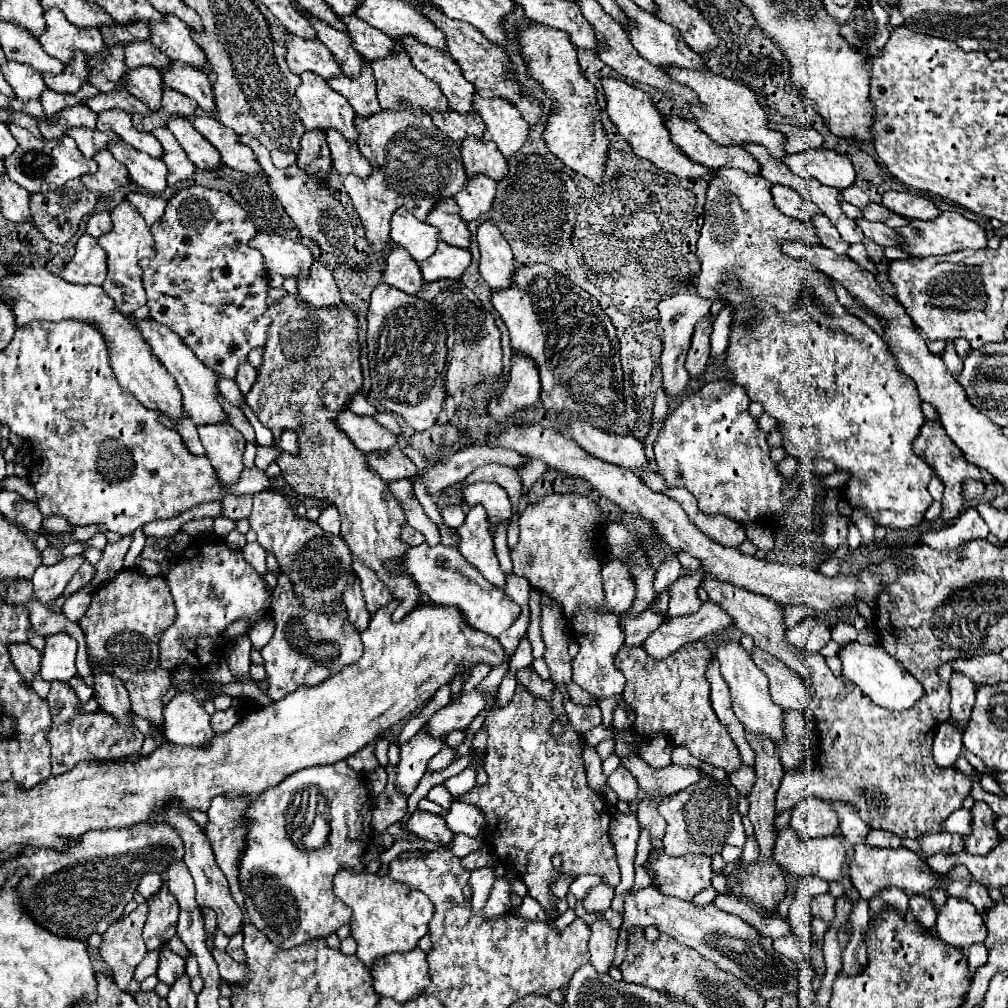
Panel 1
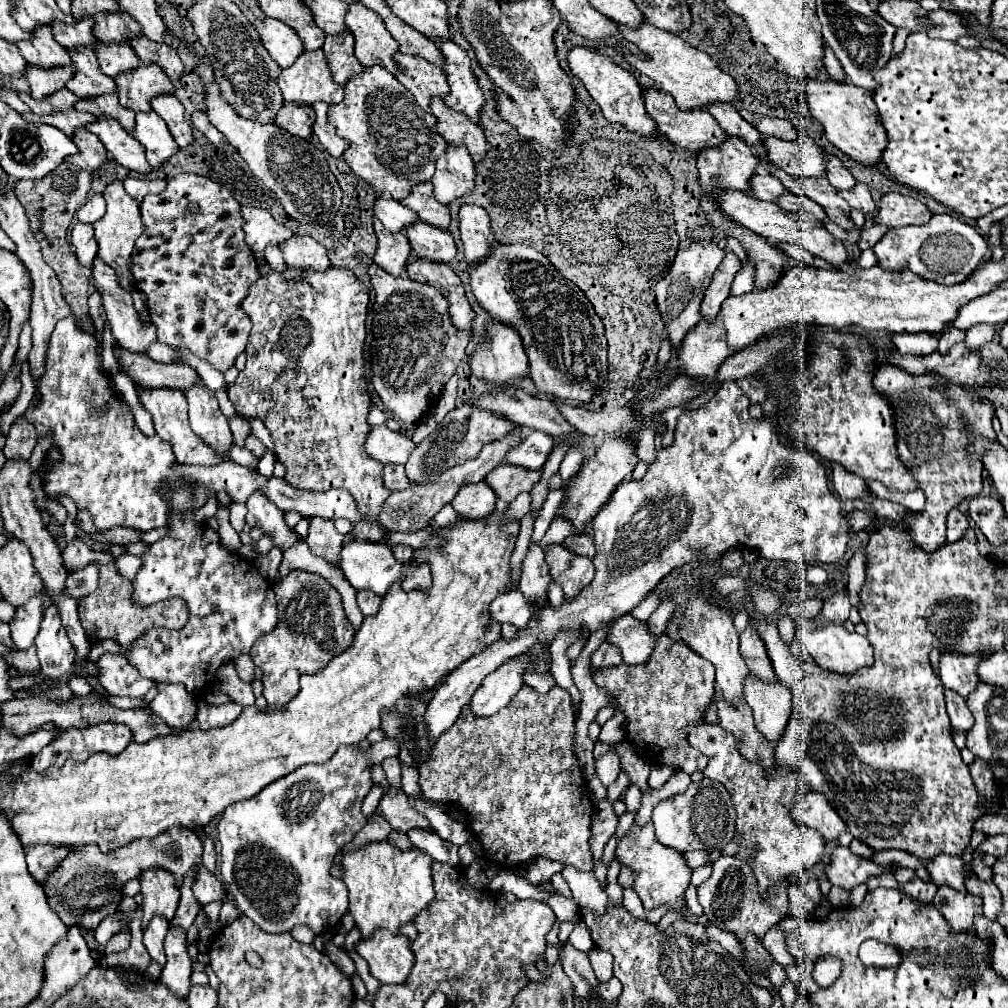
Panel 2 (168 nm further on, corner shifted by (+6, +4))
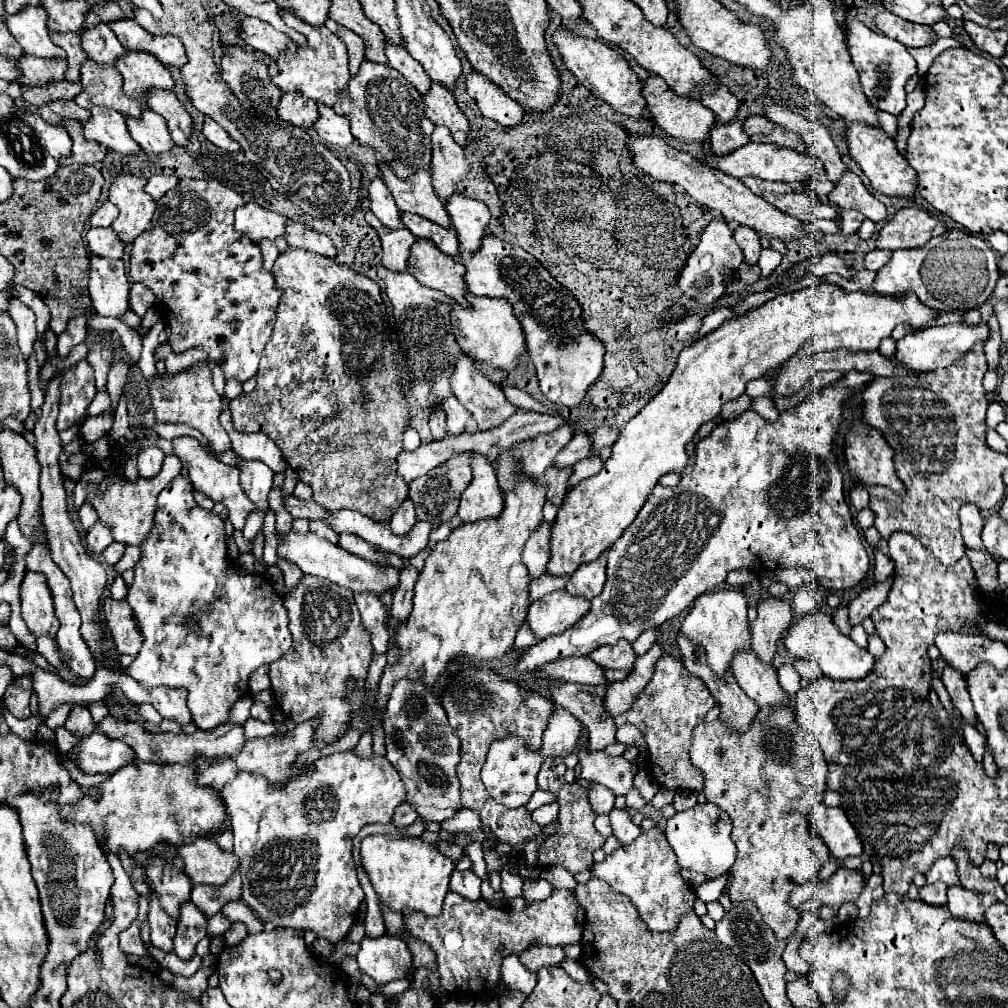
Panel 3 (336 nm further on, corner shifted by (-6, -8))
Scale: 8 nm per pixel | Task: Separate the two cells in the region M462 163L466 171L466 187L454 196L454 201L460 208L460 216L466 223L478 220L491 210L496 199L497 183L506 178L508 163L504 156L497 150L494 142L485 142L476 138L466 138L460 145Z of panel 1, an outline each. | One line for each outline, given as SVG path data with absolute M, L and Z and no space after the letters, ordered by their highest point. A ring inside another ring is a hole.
M466 138L460 145L462 163L467 178L485 174L496 183L508 174L508 163L497 150L494 142L485 142L476 138Z
M485 174L466 179L466 187L454 196L460 216L466 223L478 220L491 210L496 199L497 183Z

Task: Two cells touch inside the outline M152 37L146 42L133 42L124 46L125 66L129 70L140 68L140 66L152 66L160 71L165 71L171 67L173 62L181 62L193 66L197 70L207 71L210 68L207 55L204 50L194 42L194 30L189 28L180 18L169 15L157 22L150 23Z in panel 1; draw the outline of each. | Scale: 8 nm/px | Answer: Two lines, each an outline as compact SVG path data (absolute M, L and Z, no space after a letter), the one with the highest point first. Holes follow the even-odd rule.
M169 15L150 23L150 29L152 37L149 41L156 46L157 50L168 56L170 61L188 64L202 71L210 68L204 50L194 42L194 30L180 18Z
M150 41L133 42L124 46L125 66L129 70L140 68L140 66L152 66L160 71L165 71L171 67L172 61L164 53L157 50Z

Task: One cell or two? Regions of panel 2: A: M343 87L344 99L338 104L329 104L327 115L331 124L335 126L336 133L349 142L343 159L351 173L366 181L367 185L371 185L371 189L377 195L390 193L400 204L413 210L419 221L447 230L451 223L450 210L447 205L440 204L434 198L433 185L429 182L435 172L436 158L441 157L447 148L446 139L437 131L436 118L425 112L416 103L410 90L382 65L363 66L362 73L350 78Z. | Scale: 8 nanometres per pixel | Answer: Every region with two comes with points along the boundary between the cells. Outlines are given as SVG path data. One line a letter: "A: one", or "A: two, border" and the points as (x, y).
A: two, border (428, 181), (420, 181), (407, 195), (399, 200)

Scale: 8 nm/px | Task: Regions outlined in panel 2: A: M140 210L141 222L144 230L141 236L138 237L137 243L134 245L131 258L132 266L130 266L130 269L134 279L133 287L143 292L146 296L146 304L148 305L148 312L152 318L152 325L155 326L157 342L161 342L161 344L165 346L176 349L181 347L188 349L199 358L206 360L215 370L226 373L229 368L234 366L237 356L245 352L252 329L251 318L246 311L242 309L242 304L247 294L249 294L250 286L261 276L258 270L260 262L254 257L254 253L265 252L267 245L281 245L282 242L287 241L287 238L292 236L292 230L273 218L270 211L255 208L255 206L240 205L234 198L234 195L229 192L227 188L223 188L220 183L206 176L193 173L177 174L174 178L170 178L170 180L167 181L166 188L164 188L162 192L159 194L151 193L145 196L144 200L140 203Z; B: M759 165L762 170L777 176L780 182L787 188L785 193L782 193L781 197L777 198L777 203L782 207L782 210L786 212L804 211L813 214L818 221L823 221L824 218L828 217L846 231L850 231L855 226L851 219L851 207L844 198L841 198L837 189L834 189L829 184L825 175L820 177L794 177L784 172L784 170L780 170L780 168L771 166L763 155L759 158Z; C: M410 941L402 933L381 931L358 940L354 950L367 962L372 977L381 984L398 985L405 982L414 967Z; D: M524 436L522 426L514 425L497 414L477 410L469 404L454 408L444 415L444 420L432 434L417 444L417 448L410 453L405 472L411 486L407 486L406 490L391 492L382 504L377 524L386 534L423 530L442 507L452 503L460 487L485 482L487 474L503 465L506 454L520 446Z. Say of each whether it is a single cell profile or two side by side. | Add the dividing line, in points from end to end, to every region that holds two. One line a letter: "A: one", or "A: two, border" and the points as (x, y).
A: two, border (241, 205), (239, 207), (243, 220), (241, 229), (244, 233), (245, 244), (253, 253)
B: two, border (786, 189), (804, 194), (813, 199), (824, 210), (826, 216)
C: one
D: two, border (516, 425), (500, 439), (489, 441), (475, 457), (448, 468), (437, 480), (411, 483)

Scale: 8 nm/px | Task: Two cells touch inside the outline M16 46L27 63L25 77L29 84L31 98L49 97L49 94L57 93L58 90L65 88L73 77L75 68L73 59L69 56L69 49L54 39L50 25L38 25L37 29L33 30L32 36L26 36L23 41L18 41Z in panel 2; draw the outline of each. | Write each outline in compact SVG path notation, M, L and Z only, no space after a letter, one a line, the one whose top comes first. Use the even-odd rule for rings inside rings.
M38 25L32 36L26 36L16 43L26 63L41 69L53 69L58 66L73 65L69 49L54 39L50 25Z
M27 63L25 77L30 88L30 96L35 99L49 97L49 94L57 93L66 87L73 77L74 66L58 66L53 69L41 69L38 66Z

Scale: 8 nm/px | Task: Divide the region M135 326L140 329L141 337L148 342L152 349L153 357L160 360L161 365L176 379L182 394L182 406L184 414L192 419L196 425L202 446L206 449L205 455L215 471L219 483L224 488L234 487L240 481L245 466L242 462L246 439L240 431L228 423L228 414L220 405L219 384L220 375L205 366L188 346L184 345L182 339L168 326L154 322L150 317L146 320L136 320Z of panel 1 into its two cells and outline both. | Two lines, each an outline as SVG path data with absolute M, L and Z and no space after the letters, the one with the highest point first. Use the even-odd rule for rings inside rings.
M150 317L146 320L136 320L135 326L140 329L141 337L148 342L149 349L152 349L153 357L160 360L161 365L176 379L182 394L182 406L184 414L192 419L196 427L204 424L228 423L228 414L225 414L224 407L220 405L219 384L220 375L205 366L188 346L184 345L182 339L168 326L154 322Z
M230 423L204 424L197 427L202 446L206 449L205 455L215 471L219 483L224 488L234 487L240 481L245 466L242 462L246 439L240 431Z

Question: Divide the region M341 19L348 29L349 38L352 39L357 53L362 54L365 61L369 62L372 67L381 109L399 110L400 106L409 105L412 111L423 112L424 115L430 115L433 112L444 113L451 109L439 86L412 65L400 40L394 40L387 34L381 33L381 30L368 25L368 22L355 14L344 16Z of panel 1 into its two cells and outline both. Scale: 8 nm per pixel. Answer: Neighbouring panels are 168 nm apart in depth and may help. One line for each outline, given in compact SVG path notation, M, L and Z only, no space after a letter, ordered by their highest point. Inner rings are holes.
M355 14L341 18L348 29L349 38L352 39L357 53L362 54L366 62L387 58L395 52L396 43L381 30L368 25Z
M397 39L394 41L396 43L394 54L370 63L377 82L377 98L381 109L399 110L400 106L409 105L412 111L423 112L424 115L430 115L433 112L444 113L450 110L447 98L444 97L444 93L439 86L412 65L402 42Z

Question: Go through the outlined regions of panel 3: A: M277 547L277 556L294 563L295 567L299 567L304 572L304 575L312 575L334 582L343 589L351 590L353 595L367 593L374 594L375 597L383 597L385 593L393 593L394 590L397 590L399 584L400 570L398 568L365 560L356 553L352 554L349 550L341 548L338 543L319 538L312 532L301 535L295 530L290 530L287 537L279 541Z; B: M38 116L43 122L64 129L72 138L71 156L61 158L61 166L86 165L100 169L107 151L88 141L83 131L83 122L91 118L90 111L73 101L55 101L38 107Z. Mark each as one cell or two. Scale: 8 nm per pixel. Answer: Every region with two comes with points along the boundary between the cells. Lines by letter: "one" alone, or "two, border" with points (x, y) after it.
A: one
B: two, border (82, 123), (77, 120), (67, 120), (64, 123), (67, 130)

